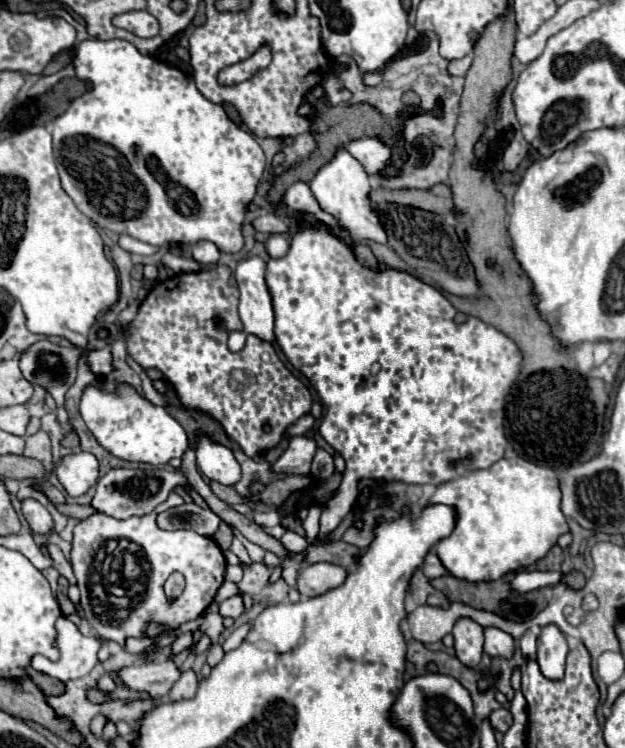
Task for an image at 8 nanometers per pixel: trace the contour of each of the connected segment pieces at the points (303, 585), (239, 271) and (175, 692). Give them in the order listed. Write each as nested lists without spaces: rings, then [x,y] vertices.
[[[320,562],[320,564],[308,564],[298,574],[298,592],[306,598],[322,596],[346,582],[346,570],[336,564]]]
[[[258,256],[240,260],[234,272],[240,288],[240,320],[248,334],[274,342],[274,308],[266,288],[266,262]]]
[[[186,670],[186,672],[182,672],[182,676],[178,678],[178,682],[172,686],[168,698],[170,698],[170,700],[194,698],[196,688],[198,688],[198,678],[196,678],[196,674],[194,674],[192,670]]]

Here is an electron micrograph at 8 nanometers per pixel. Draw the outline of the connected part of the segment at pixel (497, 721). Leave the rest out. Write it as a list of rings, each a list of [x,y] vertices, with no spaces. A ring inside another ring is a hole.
[[[506,708],[494,710],[494,712],[488,716],[488,720],[490,720],[492,728],[498,730],[498,732],[506,732],[506,730],[512,726],[512,714],[510,714],[510,710],[506,710]]]

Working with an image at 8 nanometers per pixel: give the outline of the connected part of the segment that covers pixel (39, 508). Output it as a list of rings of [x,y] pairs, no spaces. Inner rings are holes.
[[[24,500],[22,502],[22,514],[26,518],[26,522],[30,524],[32,532],[36,534],[50,534],[52,528],[54,528],[54,522],[52,522],[52,516],[50,512],[36,500]]]

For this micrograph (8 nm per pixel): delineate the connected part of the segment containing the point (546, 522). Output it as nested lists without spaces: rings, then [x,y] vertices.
[[[502,458],[486,470],[472,470],[444,482],[426,504],[446,504],[454,508],[454,530],[442,538],[434,550],[452,576],[468,582],[490,582],[524,570],[544,558],[556,540],[568,532],[566,518],[560,510],[556,472],[524,458]]]

